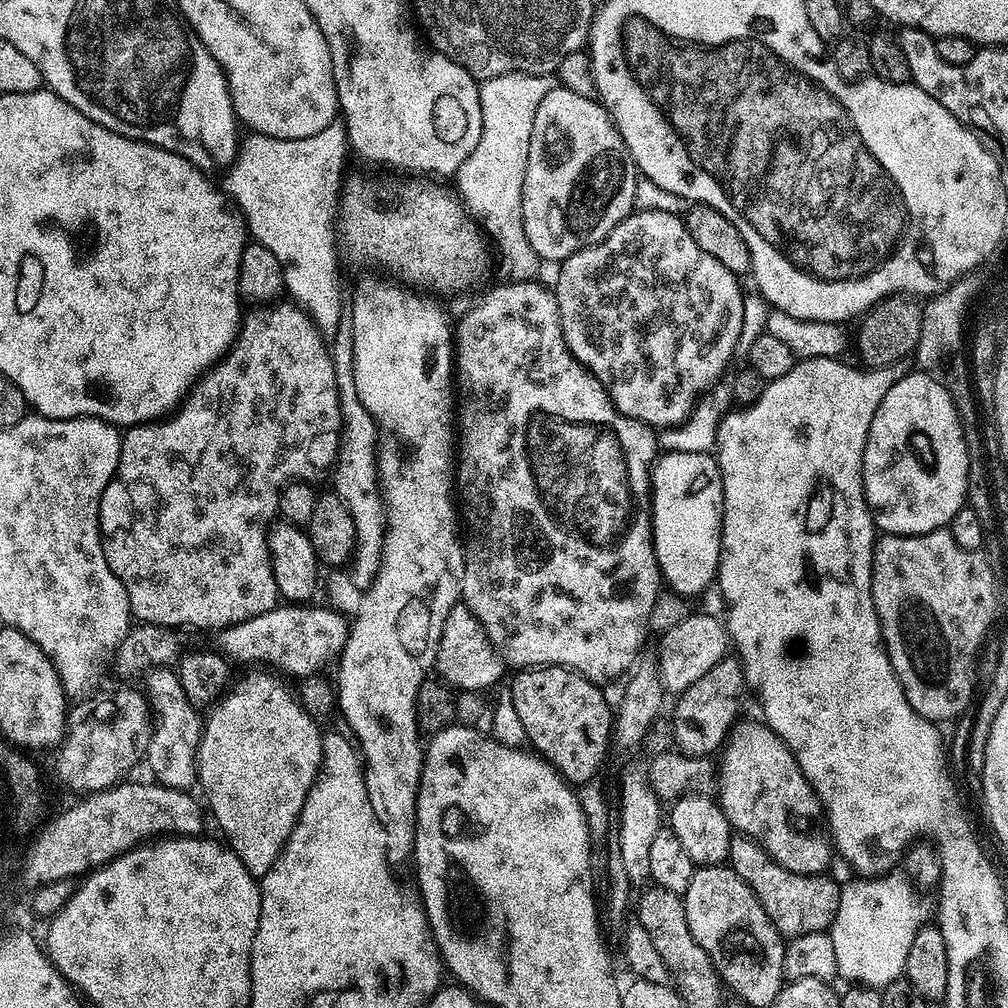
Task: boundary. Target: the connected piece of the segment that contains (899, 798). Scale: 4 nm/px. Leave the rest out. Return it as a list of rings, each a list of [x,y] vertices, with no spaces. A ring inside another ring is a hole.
[[[807,357],[806,362],[793,363],[792,369],[782,374],[780,380],[771,381],[770,386],[765,387],[764,395],[759,396],[747,410],[736,410],[740,412],[732,412],[723,417],[717,437],[718,472],[724,477],[718,585],[720,584],[721,594],[732,600],[732,605],[728,608],[726,631],[734,648],[740,651],[738,659],[747,683],[751,687],[753,684],[760,695],[760,704],[764,707],[763,719],[772,731],[780,733],[780,739],[796,756],[804,776],[812,781],[812,788],[820,797],[826,813],[827,831],[834,837],[835,851],[839,859],[841,856],[856,871],[853,873],[864,878],[891,873],[895,869],[892,867],[901,863],[902,854],[909,851],[913,841],[928,835],[932,836],[931,843],[938,846],[940,862],[946,862],[952,856],[962,856],[974,868],[976,876],[984,876],[990,860],[980,853],[980,844],[972,837],[972,828],[964,821],[964,816],[956,805],[956,792],[948,788],[947,774],[940,772],[940,736],[932,732],[931,723],[925,722],[908,707],[906,694],[900,687],[899,678],[893,673],[892,663],[886,658],[886,649],[878,635],[876,607],[870,595],[870,549],[874,544],[874,528],[870,523],[868,502],[862,498],[862,453],[868,441],[869,420],[874,418],[886,390],[890,390],[890,386],[894,386],[894,382],[904,377],[906,372],[900,366],[863,371],[852,372],[851,366],[843,364],[840,358]]]

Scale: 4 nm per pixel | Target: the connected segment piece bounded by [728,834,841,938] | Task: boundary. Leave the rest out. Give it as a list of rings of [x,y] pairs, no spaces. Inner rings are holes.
[[[743,834],[733,835],[732,845],[728,851],[728,860],[733,872],[742,878],[742,882],[758,898],[762,910],[781,937],[791,938],[810,934],[811,932],[828,932],[840,905],[839,883],[831,880],[831,875],[815,874],[808,876],[791,872],[783,868],[773,856],[769,856],[755,840]]]

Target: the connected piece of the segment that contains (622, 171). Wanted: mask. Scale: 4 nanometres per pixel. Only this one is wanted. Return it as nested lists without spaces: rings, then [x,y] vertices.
[[[563,86],[552,88],[534,114],[534,130],[530,134],[524,175],[524,229],[536,255],[544,262],[562,262],[583,248],[602,244],[633,211],[637,179],[634,158],[603,103],[582,98],[582,94],[574,94]]]

